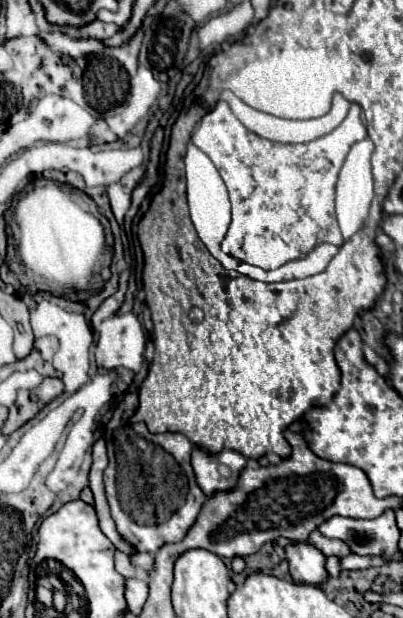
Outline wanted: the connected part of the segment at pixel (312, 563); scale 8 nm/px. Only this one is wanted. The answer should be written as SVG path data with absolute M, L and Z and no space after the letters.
M301 542L297 546L287 546L287 562L295 582L305 584L321 584L327 578L325 556L311 544Z

